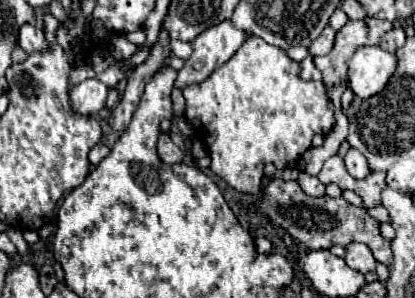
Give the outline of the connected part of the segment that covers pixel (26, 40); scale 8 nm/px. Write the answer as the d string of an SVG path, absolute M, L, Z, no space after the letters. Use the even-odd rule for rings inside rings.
M27 24L23 26L23 30L19 30L19 46L27 52L27 54L33 54L33 52L49 52L49 42L45 38L45 34L35 26Z

